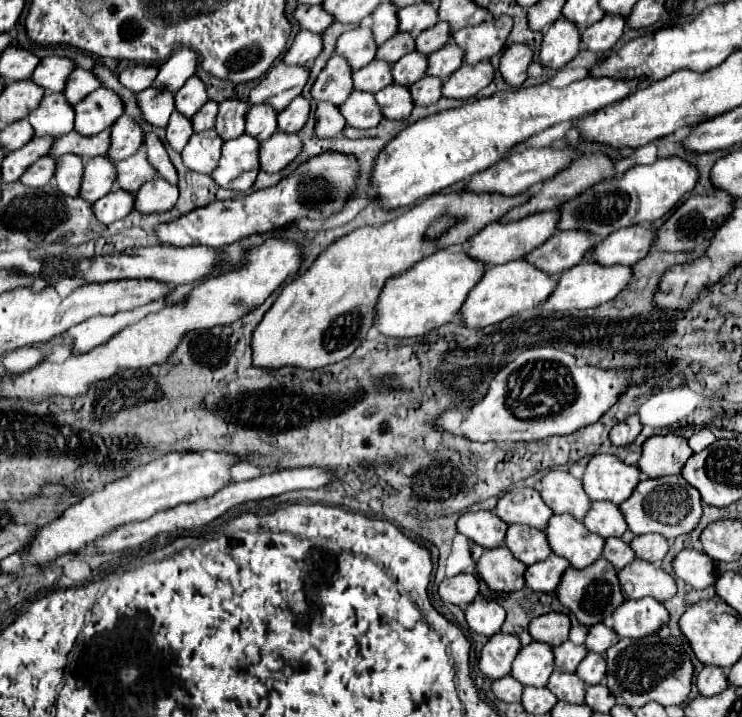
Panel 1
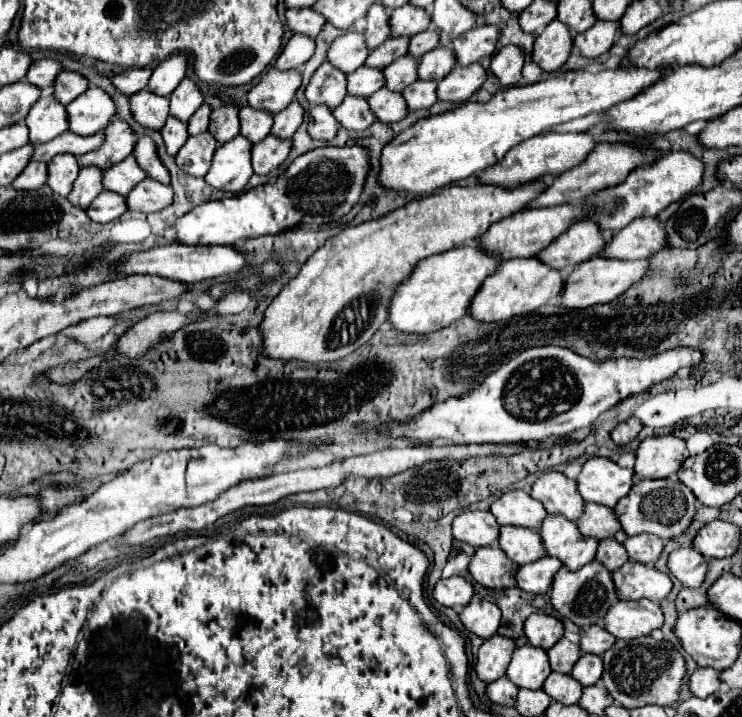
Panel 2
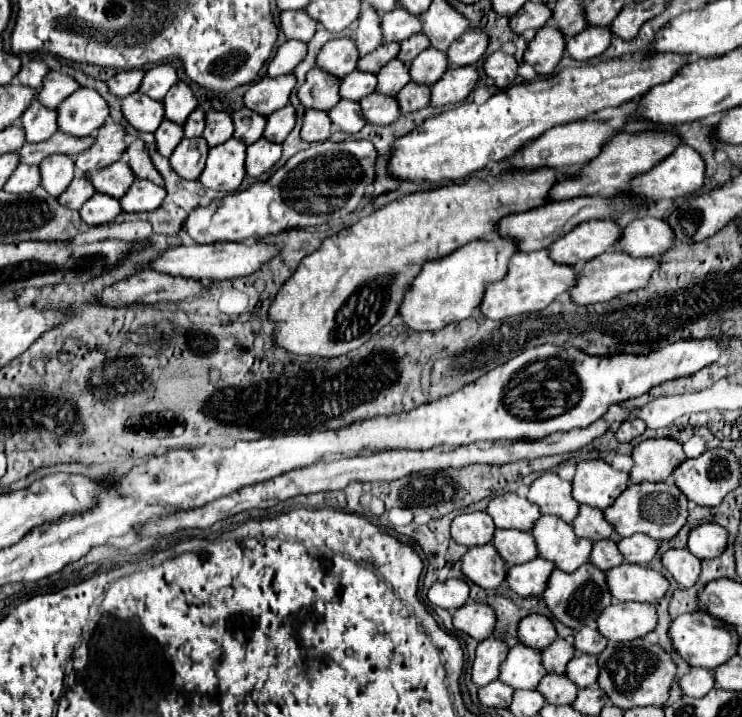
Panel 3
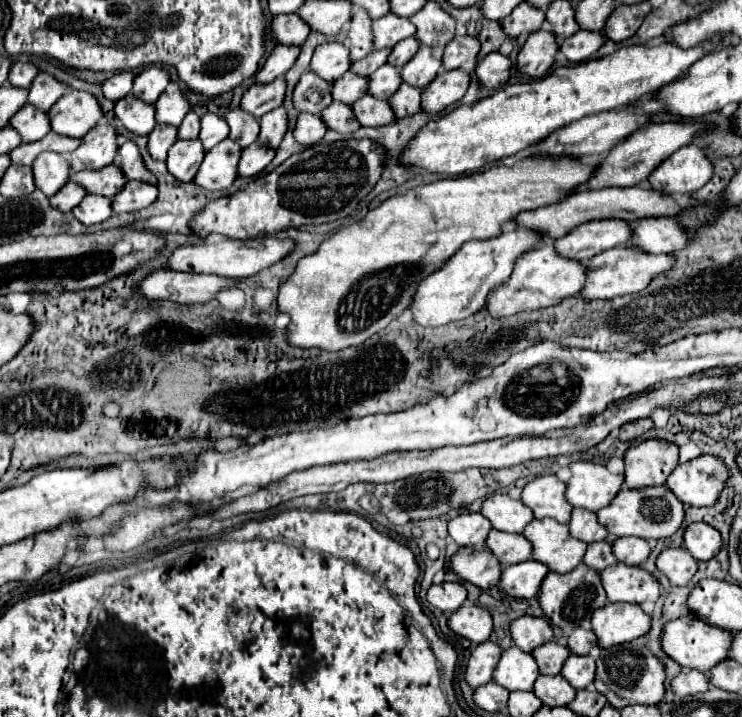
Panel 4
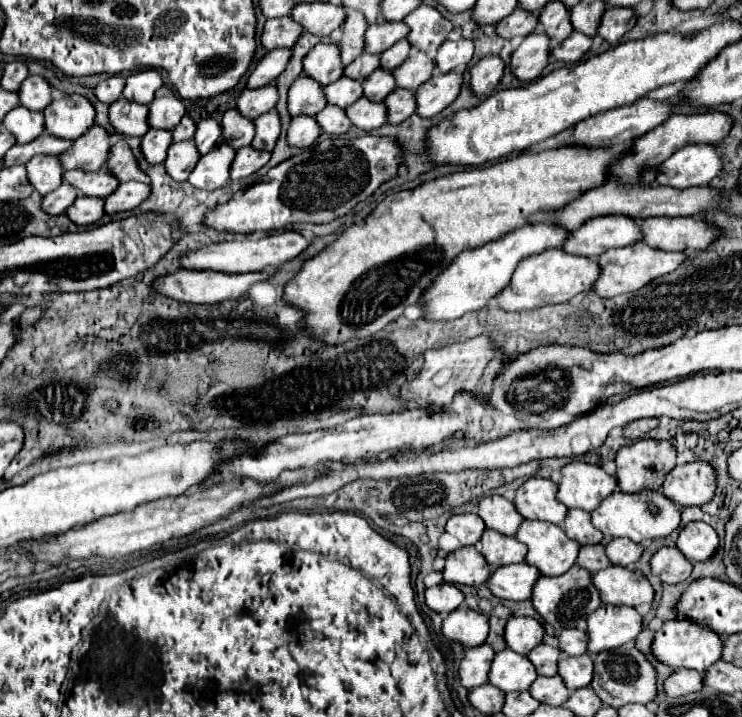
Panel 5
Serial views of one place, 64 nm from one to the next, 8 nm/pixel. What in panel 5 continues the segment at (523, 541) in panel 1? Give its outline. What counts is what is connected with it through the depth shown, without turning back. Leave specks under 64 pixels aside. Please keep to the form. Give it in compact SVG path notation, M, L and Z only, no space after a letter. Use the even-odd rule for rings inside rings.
M486 530L480 538L480 544L482 544L482 556L486 558L490 568L516 564L524 560L524 544L512 540L512 536L500 536L498 532Z

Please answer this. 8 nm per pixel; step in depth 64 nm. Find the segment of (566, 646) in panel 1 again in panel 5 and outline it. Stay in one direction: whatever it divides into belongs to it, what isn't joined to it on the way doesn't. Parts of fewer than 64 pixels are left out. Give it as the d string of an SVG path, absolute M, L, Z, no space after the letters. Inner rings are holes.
M538 644L530 654L528 660L534 664L538 676L556 676L556 664L558 664L560 652L556 652L556 646Z

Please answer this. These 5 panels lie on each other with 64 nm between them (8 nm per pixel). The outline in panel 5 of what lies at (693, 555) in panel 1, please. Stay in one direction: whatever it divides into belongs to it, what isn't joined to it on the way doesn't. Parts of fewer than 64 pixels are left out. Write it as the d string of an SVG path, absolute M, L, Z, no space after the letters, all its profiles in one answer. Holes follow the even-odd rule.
M664 546L650 558L650 570L664 584L678 584L690 576L692 564L678 548Z

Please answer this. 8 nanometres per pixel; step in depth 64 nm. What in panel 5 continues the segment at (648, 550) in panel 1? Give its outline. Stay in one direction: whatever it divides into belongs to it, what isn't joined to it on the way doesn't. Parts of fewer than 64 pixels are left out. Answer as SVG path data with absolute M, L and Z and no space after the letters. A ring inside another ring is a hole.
M614 538L614 540L610 540L604 546L604 552L606 552L610 564L630 568L640 558L642 546L640 544L632 544L630 540L624 540L624 538Z

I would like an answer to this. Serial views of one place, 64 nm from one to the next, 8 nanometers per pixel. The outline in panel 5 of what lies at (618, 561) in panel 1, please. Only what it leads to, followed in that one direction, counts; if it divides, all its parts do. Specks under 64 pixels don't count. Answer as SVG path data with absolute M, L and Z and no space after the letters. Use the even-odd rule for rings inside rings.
M594 544L594 546L582 546L576 558L576 564L580 568L586 568L588 572L598 572L602 568L608 568L608 558L604 556L604 546L602 544Z

